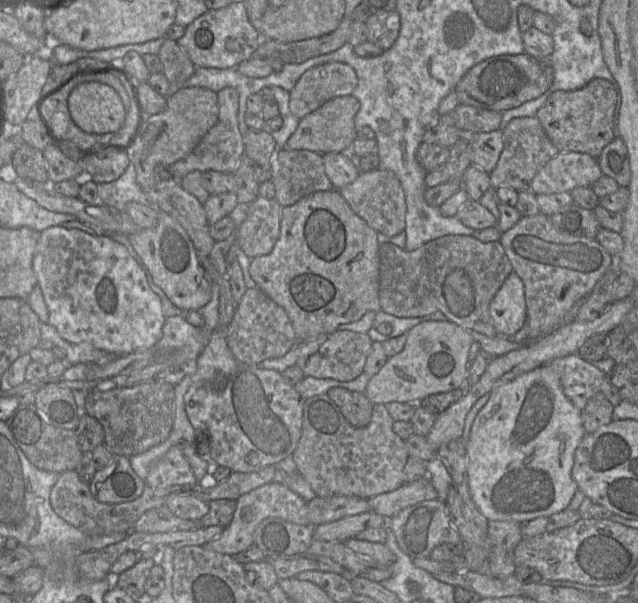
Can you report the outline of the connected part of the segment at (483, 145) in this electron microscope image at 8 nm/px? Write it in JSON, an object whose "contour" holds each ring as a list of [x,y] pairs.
{"contour":[[[502,130],[470,134],[469,142],[471,146],[471,165],[491,173],[503,151]]]}

